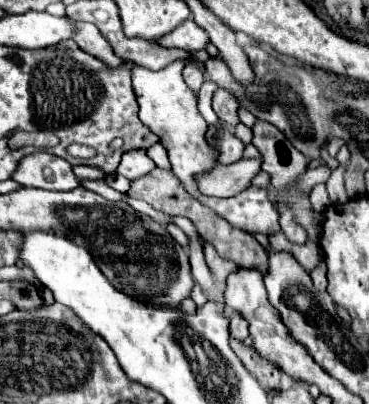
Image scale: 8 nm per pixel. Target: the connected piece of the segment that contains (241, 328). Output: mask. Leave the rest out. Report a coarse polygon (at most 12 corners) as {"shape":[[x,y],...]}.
{"shape":[[231,313],[229,335],[247,339],[247,321],[239,313]]}

